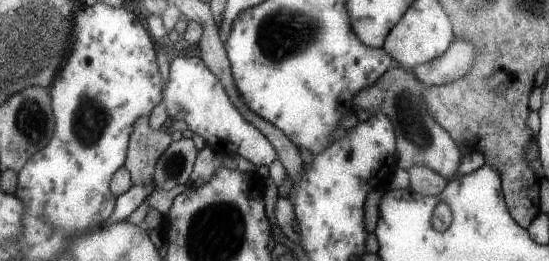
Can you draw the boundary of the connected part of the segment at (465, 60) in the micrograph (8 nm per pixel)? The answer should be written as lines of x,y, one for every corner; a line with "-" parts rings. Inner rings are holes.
455,38
441,57
415,66
411,71
425,87
452,84
462,80
472,70
476,54
478,48
469,39

